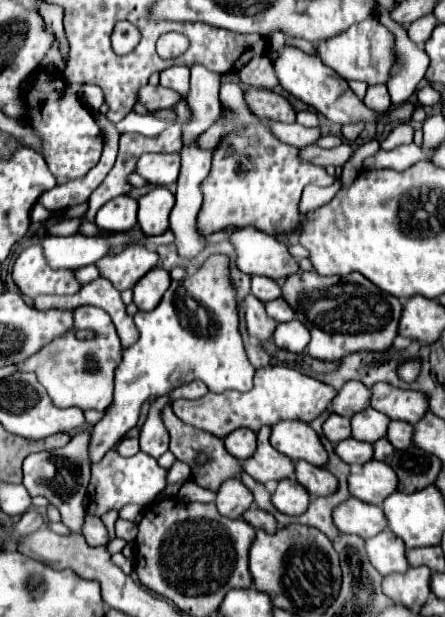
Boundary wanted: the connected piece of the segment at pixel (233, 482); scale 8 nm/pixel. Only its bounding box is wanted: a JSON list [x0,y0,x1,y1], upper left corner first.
[216,478,252,518]

